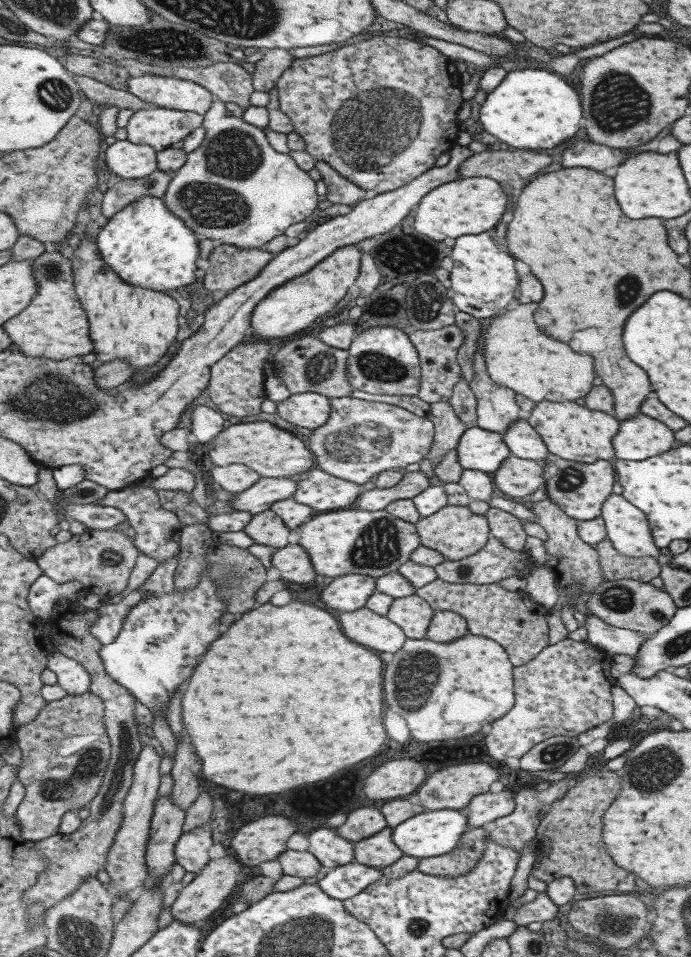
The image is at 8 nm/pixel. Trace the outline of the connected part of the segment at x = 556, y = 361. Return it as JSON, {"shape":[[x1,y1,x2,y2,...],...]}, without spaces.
{"shape":[[521,304,512,310,504,310,501,315,495,315,483,335,483,362,485,364,488,377,497,384,510,388,517,394,525,396,533,402,550,400,551,402,573,401,583,398,593,386,593,358,575,354,567,344,551,340,549,336,543,334,533,320,537,304]]}

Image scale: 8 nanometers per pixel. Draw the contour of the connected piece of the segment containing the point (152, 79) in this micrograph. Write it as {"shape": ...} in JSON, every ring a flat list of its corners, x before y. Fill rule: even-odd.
{"shape":[[129,74,127,92,150,106,195,112,204,115,213,104,213,95,190,80,161,75]]}

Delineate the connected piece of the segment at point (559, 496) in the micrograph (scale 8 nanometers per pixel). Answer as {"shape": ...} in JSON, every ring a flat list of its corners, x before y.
{"shape":[[557,459,542,465,545,490,548,499,555,502,569,518,576,520,576,533,587,544,594,545,606,538,600,506,611,494,611,486,616,480,616,472,611,461,596,460,591,464]]}

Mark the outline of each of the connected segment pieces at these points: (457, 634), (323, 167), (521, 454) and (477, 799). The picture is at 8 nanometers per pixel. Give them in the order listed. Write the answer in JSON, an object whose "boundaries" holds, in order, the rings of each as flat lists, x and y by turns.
{"boundaries":[[[435,611,424,638,438,644,446,644,467,634,466,623,457,613]],[[316,161,313,167,317,169,321,179,327,185,325,197,331,205,337,204,350,207,351,204,357,204,363,198,371,198,373,196,371,192,361,190,357,185,343,178,323,162]],[[525,417,515,420,501,436,509,454,517,458,539,461,548,455,541,437,529,426]],[[502,790,498,793,487,791,473,796,464,808,469,828,477,828,505,816,515,807,512,793]]]}

